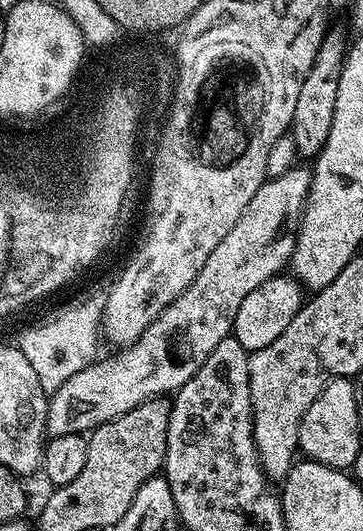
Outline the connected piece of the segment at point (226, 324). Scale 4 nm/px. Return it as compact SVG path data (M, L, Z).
M310 169L287 170L276 178L275 175L268 177L267 182L257 188L257 196L249 200L249 208L245 208L241 220L237 220L225 240L213 248L209 260L205 260L205 268L197 272L197 280L189 284L187 291L177 296L177 300L173 300L173 304L161 312L161 316L135 343L115 352L112 358L100 357L93 361L50 395L47 403L47 432L51 438L96 430L101 424L112 422L114 418L121 417L143 402L152 401L156 396L174 395L176 390L193 380L201 364L205 364L209 352L213 352L213 348L217 348L217 344L221 344L221 340L232 333L234 317L245 296L288 269L295 247L295 236L299 233L299 219L303 216L303 205L307 203L307 194L311 190L311 173Z

